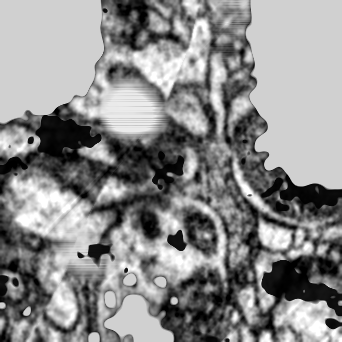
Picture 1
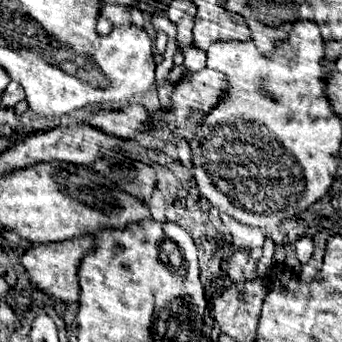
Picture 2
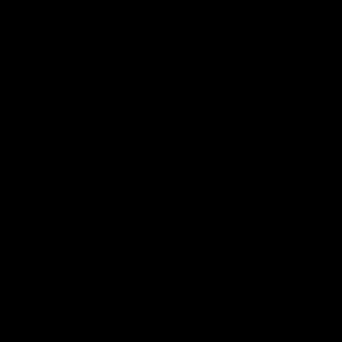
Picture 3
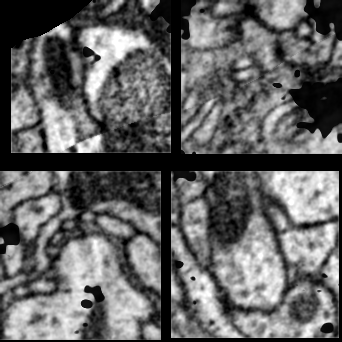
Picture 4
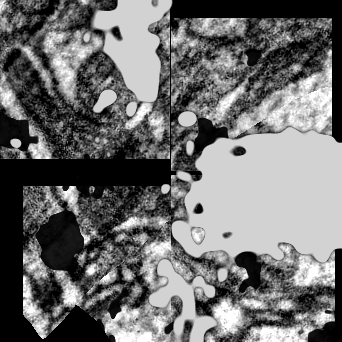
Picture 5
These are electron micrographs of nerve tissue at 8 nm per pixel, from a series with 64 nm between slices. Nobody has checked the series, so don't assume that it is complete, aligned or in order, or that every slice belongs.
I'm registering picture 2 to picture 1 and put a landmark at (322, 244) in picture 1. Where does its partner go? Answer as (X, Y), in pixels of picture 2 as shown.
(292, 243)

